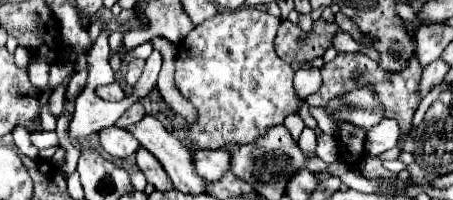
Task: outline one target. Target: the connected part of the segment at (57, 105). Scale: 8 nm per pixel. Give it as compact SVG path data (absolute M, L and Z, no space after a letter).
M66 78L60 86L54 88L54 92L49 97L48 106L49 110L58 119L64 110L64 101L66 98L66 88L68 88L70 78Z

